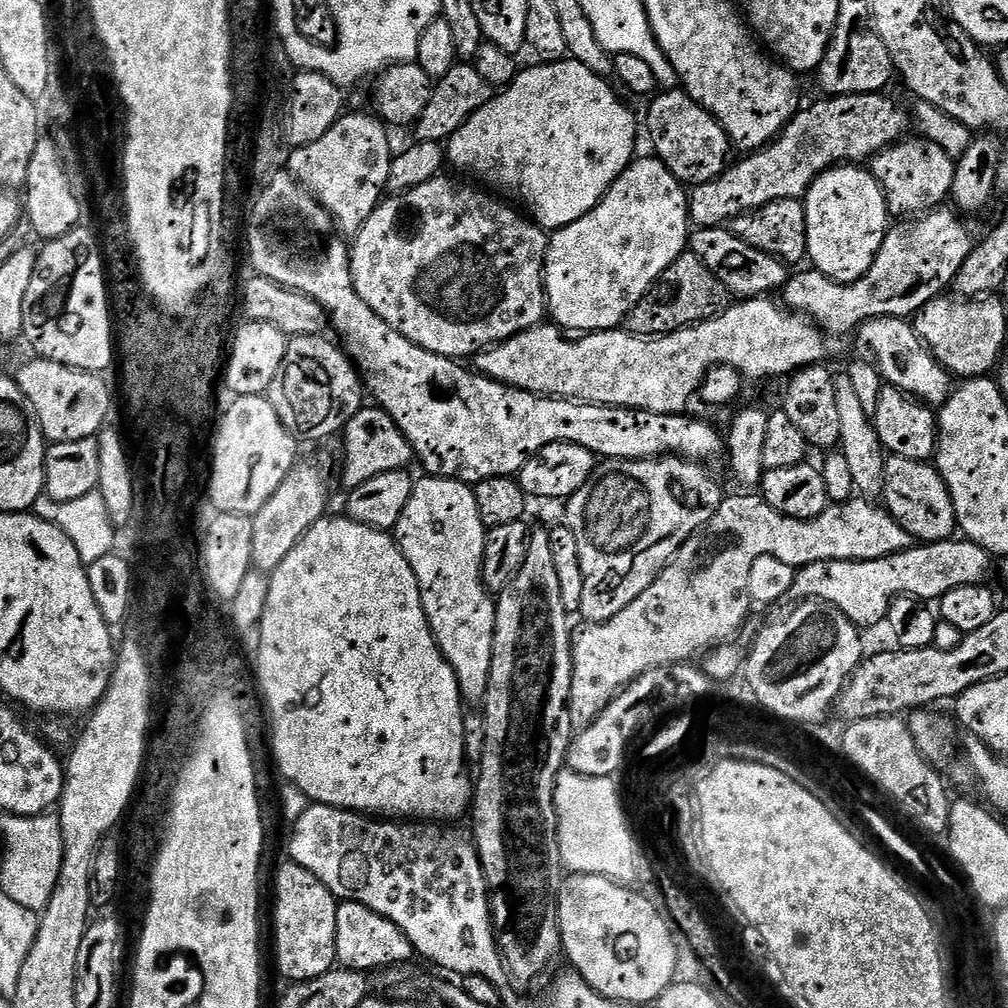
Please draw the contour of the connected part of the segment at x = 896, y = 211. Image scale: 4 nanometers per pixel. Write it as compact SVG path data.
M923 138L888 145L870 161L870 171L884 192L892 218L915 218L934 212L951 197L956 160L942 146Z

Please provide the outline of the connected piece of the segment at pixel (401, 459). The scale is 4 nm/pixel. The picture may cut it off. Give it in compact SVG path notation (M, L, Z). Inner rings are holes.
M365 406L358 414L354 414L354 418L350 418L348 425L344 427L342 439L344 460L342 456L338 476L339 479L340 476L344 479L345 489L348 490L362 486L362 482L370 482L370 478L378 478L378 474L407 469L408 463L413 463L414 460L410 442L406 442L402 430L398 430L390 414L379 406Z

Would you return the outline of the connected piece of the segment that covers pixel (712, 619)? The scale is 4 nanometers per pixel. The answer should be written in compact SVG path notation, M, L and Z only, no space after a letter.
M742 494L746 496L725 495L724 501L718 506L716 516L701 531L694 533L691 538L685 542L677 551L676 555L668 561L668 565L660 571L660 576L647 588L642 590L642 594L638 594L638 598L634 598L634 602L630 602L630 606L626 606L626 610L622 610L618 614L614 614L614 618L610 618L601 624L585 623L584 628L577 627L572 637L572 700L568 703L570 710L570 718L572 719L572 727L576 730L583 730L590 727L599 715L607 708L607 704L611 702L620 692L623 692L629 684L632 684L640 676L646 674L647 671L655 668L666 667L672 664L683 664L691 661L691 656L699 657L701 654L707 653L718 644L731 641L732 635L739 630L744 624L744 619L748 616L748 608L750 609L750 601L748 598L748 579L750 578L750 566L754 566L754 562L758 562L758 558L769 556L770 558L778 558L778 562L786 562L794 569L802 569L807 564L814 562L830 562L831 560L877 560L878 558L886 558L895 552L901 552L907 548L913 547L914 541L912 536L904 527L896 521L883 507L875 508L873 501L868 498L853 498L847 500L844 504L829 503L827 510L822 514L818 514L818 518L813 520L799 520L798 518L790 518L778 514L778 510L774 510L759 494Z

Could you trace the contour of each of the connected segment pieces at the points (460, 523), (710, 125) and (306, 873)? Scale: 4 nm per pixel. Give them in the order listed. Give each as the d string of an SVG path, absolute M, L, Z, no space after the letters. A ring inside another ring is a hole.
M425 475L412 485L410 502L402 510L394 529L394 539L402 550L414 578L418 578L418 590L422 594L422 606L432 627L434 638L456 675L461 697L465 701L483 701L490 678L490 662L494 646L494 622L496 621L496 600L493 593L484 587L484 537L486 529L478 514L478 502L471 484L457 480L444 480L440 476Z
M664 90L651 97L652 105L648 108L648 136L652 139L652 148L655 159L661 160L685 186L705 184L714 178L718 178L729 167L728 155L734 152L732 142L729 140L726 130L720 125L701 104L694 102L688 93L683 90Z
M285 862L276 872L276 968L288 979L299 982L318 979L337 967L336 939L338 938L338 910L336 896L310 870Z

